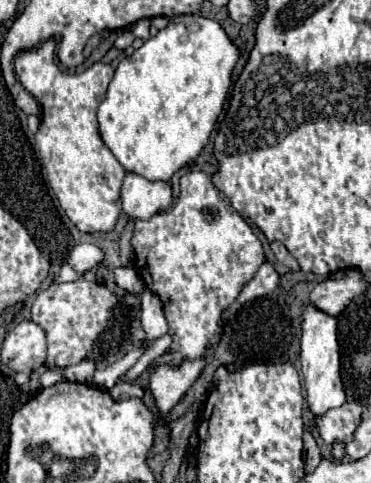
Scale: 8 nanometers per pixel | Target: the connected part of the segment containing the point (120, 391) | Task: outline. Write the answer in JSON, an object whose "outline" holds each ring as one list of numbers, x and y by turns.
{"outline":[[118,381,112,389,110,389,110,395,114,399,128,399,128,397,142,397,144,391,138,383,128,383,128,381]]}

